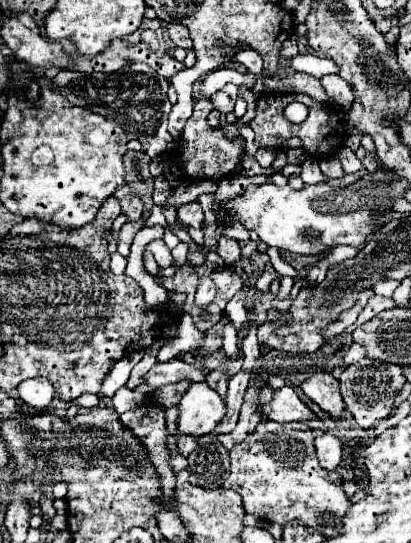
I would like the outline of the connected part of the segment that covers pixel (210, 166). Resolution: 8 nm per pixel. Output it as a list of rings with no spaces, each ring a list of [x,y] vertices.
[[[200,97],[194,105],[192,117],[184,125],[181,135],[184,145],[177,151],[176,163],[180,163],[182,169],[186,171],[186,175],[192,177],[192,179],[204,179],[206,177],[206,179],[218,181],[222,175],[232,173],[236,169],[236,165],[240,163],[240,157],[244,155],[244,139],[240,139],[240,141],[230,141],[228,139],[228,131],[234,137],[242,137],[240,135],[242,124],[239,121],[226,126],[218,126],[216,129],[210,129],[208,123],[206,123],[206,117],[208,117],[210,111],[212,111],[210,99]]]

